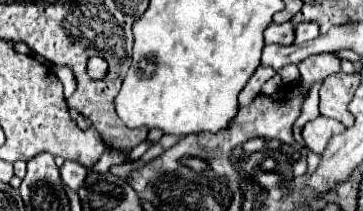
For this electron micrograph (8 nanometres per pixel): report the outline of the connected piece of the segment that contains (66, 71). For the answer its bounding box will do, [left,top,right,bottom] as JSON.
[53,66,75,98]

